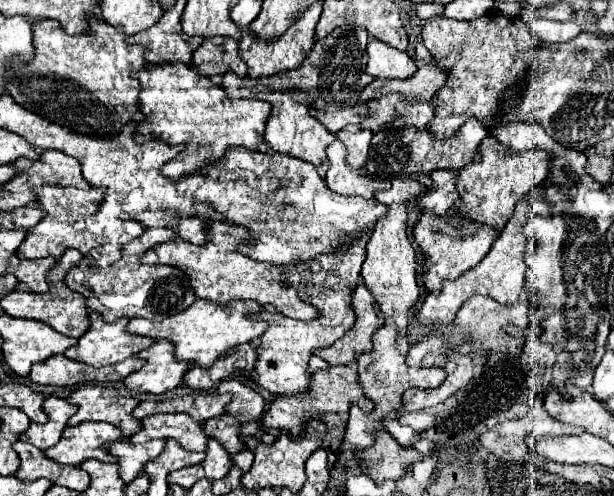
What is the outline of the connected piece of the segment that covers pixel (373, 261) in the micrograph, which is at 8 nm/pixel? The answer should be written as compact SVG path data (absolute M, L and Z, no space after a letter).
M396 178L390 190L376 192L374 198L388 206L388 214L376 222L372 238L366 246L366 260L362 266L364 286L374 294L380 312L384 314L384 326L378 328L372 336L372 350L358 356L358 374L360 386L364 388L364 396L374 402L374 410L368 414L370 420L380 422L384 416L394 414L400 408L402 394L408 388L436 388L444 380L444 372L440 368L408 368L404 364L404 356L398 354L398 342L404 338L408 324L408 310L418 300L418 282L416 282L416 250L412 248L406 236L406 218L408 218L408 200L426 192L426 188L414 178Z

